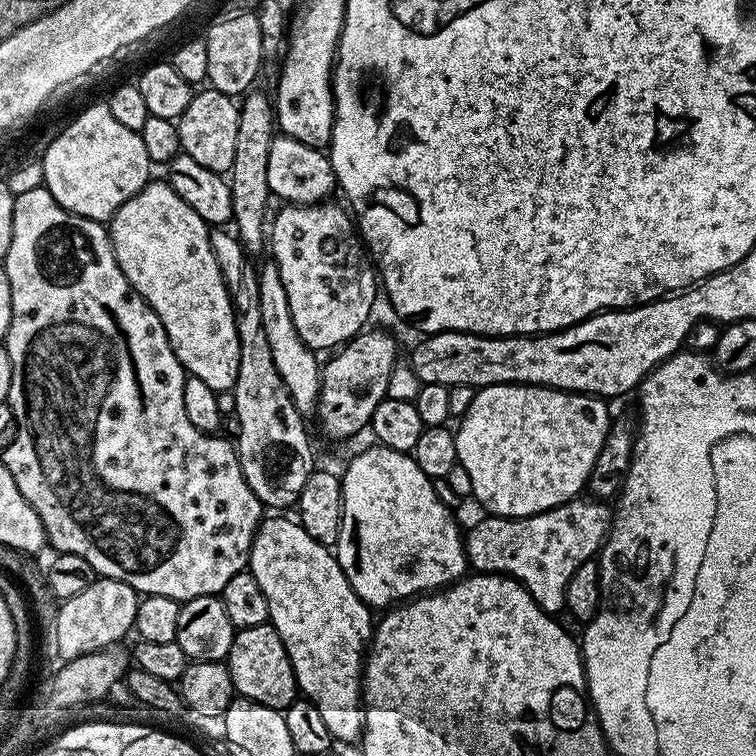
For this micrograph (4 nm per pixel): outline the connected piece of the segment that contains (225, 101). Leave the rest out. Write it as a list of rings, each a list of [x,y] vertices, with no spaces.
[[[211,86],[200,91],[193,95],[190,106],[186,106],[180,119],[175,121],[180,148],[183,155],[194,158],[194,162],[198,162],[198,166],[206,166],[206,170],[221,174],[231,173],[240,117],[237,101]]]

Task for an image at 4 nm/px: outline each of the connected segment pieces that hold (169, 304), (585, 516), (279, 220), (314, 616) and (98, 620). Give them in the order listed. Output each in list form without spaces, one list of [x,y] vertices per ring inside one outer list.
[[[149,179],[142,191],[122,202],[122,206],[112,216],[110,235],[116,261],[132,289],[152,307],[154,314],[158,314],[170,346],[185,373],[202,378],[202,382],[206,382],[206,386],[217,393],[231,392],[238,374],[239,336],[232,297],[215,260],[214,250],[211,249],[209,225],[198,214],[194,214],[194,210],[190,210],[182,198],[178,198],[169,184],[163,179],[156,179]]]
[[[577,498],[567,500],[557,508],[539,512],[533,516],[494,516],[485,515],[472,529],[467,529],[464,536],[464,553],[468,556],[469,565],[477,573],[495,574],[497,576],[511,576],[526,589],[543,612],[560,614],[565,611],[564,599],[566,586],[578,570],[582,562],[593,559],[604,547],[608,539],[608,531],[612,529],[613,509],[603,500],[595,498]]]
[[[332,203],[284,206],[270,220],[271,259],[278,266],[282,286],[286,286],[286,298],[290,302],[294,326],[302,342],[306,342],[306,346],[313,350],[336,350],[353,336],[357,336],[367,325],[364,323],[376,304],[376,292],[378,296],[378,272],[358,235],[357,225],[347,211],[344,213],[338,205]]]
[[[272,514],[267,518],[261,519],[260,529],[254,534],[252,549],[248,555],[247,571],[251,572],[253,578],[258,582],[258,586],[262,586],[262,594],[266,594],[268,599],[268,618],[273,628],[276,629],[278,638],[282,638],[282,646],[286,646],[286,654],[292,663],[294,670],[294,678],[296,679],[296,687],[301,693],[312,703],[318,706],[318,714],[322,714],[322,718],[326,722],[326,730],[330,730],[333,741],[344,744],[352,744],[361,739],[364,734],[364,708],[362,707],[362,673],[364,670],[364,662],[366,652],[374,631],[374,616],[370,611],[369,605],[365,604],[362,598],[358,598],[358,594],[350,586],[350,582],[346,578],[346,574],[342,570],[342,566],[336,560],[333,549],[327,544],[319,544],[314,542],[314,538],[310,538],[310,534],[306,534],[299,522],[295,519],[287,520],[284,514]]]
[[[94,578],[86,590],[63,601],[54,613],[56,619],[56,652],[61,661],[73,660],[91,652],[111,649],[136,626],[141,597],[126,582],[114,578]]]

